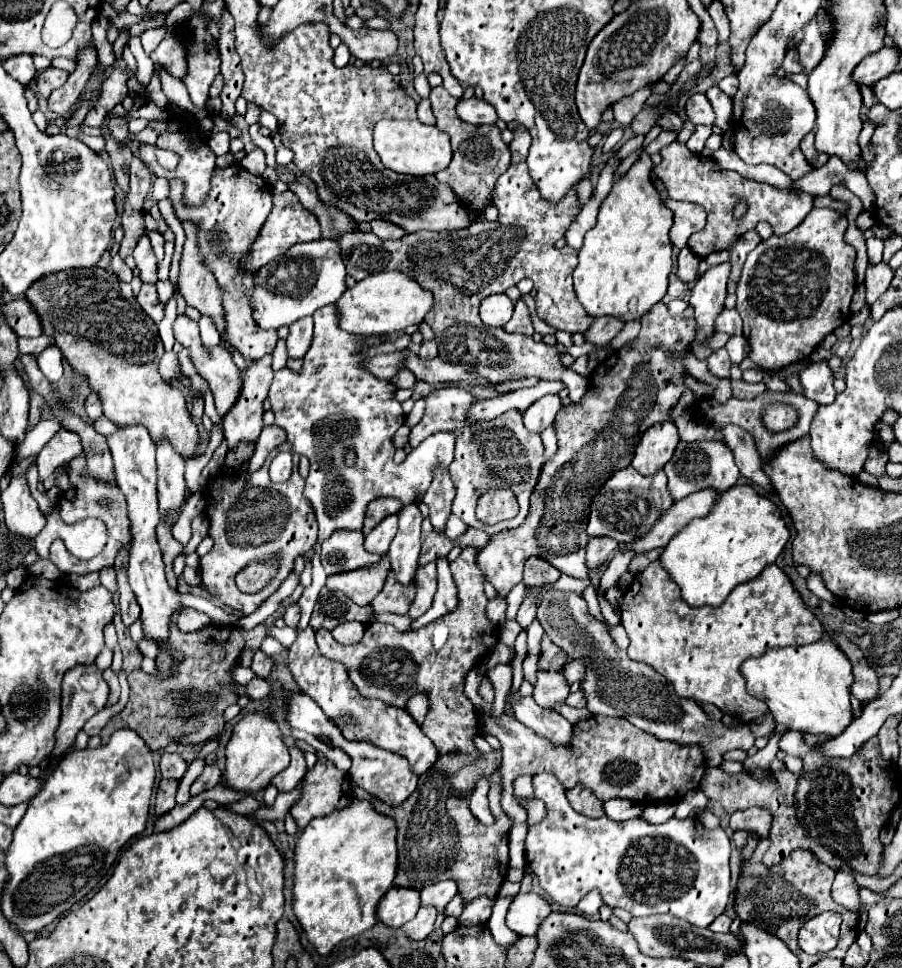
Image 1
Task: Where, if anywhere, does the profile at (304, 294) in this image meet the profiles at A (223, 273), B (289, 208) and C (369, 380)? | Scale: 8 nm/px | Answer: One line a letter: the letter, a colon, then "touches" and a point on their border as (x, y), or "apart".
A: touches (253, 307)
B: touches (288, 249)
C: touches (322, 307)

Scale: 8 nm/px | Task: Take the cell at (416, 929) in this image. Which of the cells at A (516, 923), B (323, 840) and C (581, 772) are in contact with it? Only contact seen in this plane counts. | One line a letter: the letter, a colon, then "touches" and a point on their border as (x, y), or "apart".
A: apart
B: touches (412, 917)
C: apart

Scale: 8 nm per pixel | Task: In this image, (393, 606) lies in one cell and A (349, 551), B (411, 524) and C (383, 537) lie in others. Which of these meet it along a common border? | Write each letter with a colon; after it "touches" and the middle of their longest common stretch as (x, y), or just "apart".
A: apart
B: touches (398, 581)
C: apart

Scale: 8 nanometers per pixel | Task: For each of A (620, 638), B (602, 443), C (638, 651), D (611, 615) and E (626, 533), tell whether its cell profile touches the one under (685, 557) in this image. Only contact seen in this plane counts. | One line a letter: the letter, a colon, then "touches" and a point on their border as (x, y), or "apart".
A: apart
B: apart
C: touches (707, 605)
D: apart
E: apart

